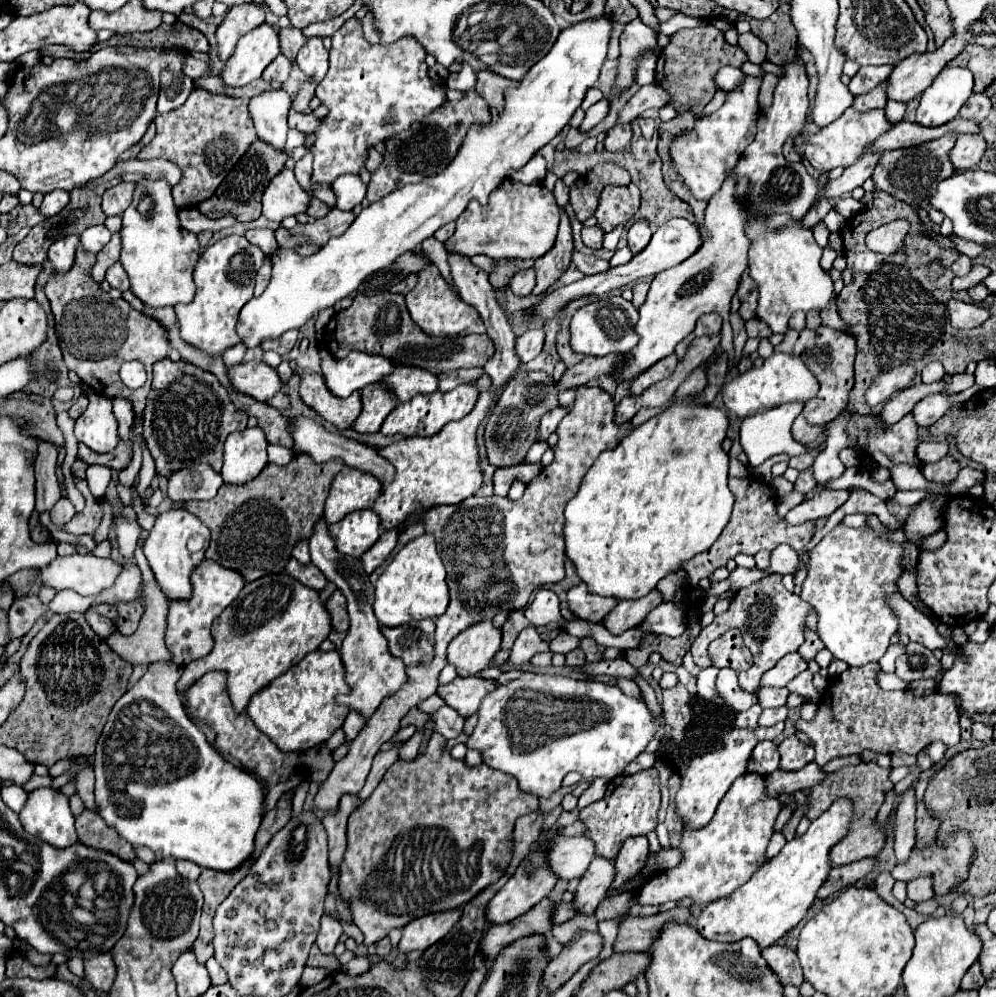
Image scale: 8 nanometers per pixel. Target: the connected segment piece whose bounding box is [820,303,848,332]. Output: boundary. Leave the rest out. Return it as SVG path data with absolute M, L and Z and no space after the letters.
M831 303L829 307L826 307L820 313L821 320L822 320L821 324L823 326L828 326L835 330L846 332L848 330L848 327L846 326L846 324L842 319L838 320L838 315L839 314L837 312L837 306L835 305L835 303Z

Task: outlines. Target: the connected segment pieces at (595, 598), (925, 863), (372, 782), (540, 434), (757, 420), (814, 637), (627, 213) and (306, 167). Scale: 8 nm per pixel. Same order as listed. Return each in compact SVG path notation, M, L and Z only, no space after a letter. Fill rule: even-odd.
M581 583L577 587L571 587L567 593L569 599L569 609L591 623L601 623L601 619L619 603L615 597L601 597L595 593L589 593L587 585Z
M955 833L949 841L945 841L943 847L939 843L935 843L931 849L913 851L909 861L905 865L897 865L891 875L895 879L899 879L899 881L909 881L909 879L915 879L919 875L933 875L933 881L935 881L933 889L935 889L935 893L945 895L945 893L951 891L951 887L955 887L961 879L965 879L971 855L973 855L973 843L971 843L969 835L967 833Z
M397 745L391 747L391 749L387 749L387 751L379 751L379 753L375 755L375 759L373 759L373 767L371 767L371 773L369 773L367 781L365 781L365 787L359 791L361 801L367 799L367 795L371 795L371 791L377 787L379 779L383 777L383 773L385 773L385 771L387 771L397 759L399 759L399 747L397 747Z
M557 407L555 411L549 411L547 415L543 415L541 419L541 425L539 425L539 431L537 431L537 441L547 441L547 437L551 433L555 433L557 425L561 423L561 419L567 415L567 409L565 407Z
M789 403L789 405L783 405L783 407L775 407L771 411L763 411L759 415L753 415L753 417L747 417L743 423L741 423L741 433L739 433L739 441L741 441L741 447L743 451L747 453L749 457L749 467L755 469L757 465L761 465L765 459L777 455L777 453L787 453L789 457L793 455L803 455L803 453L811 453L814 458L821 453L821 449L807 449L803 447L801 443L797 443L793 437L791 437L791 425L793 425L793 419L801 413L803 405L799 403Z
M807 629L807 637L805 637L805 643L799 647L799 653L801 653L801 657L803 657L805 661L813 661L815 655L817 655L823 647L825 647L825 645L823 645L823 641L819 639L819 635L817 635L815 631Z
M629 183L629 187L605 187L597 207L597 225L609 233L617 225L627 223L639 209L639 189Z
M305 155L301 161L295 163L295 177L303 185L305 191L311 191L311 183L309 183L309 177L311 177L311 155Z

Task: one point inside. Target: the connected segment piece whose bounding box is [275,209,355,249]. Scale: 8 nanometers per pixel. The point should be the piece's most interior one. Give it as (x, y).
(318, 233)

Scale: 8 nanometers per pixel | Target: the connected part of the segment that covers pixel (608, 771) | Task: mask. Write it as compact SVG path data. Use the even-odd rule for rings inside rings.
M527 671L523 673L519 679L507 683L507 685L501 685L497 691L493 691L491 695L487 695L487 699L483 699L481 707L479 707L479 723L473 731L473 735L469 737L467 741L467 747L469 749L477 749L481 751L485 763L489 767L495 767L499 771L505 771L509 775L515 775L515 779L519 781L519 787L527 793L533 793L537 797L549 797L551 793L555 793L559 787L561 787L561 779L569 773L569 771L577 771L583 775L585 781L593 781L597 777L605 777L605 779L613 779L617 775L621 775L625 771L625 767L641 753L645 751L645 747L649 745L649 741L655 737L655 733L665 725L665 719L663 715L653 715L651 709L647 707L645 699L643 697L627 697L625 693L621 693L617 687L613 685L605 685L605 683L599 683L599 681L577 681L577 679L571 679L571 677L557 677L557 675L543 675L543 673L533 673L533 671ZM523 691L535 691L539 695L539 699L529 699L527 703L521 699L521 693Z

